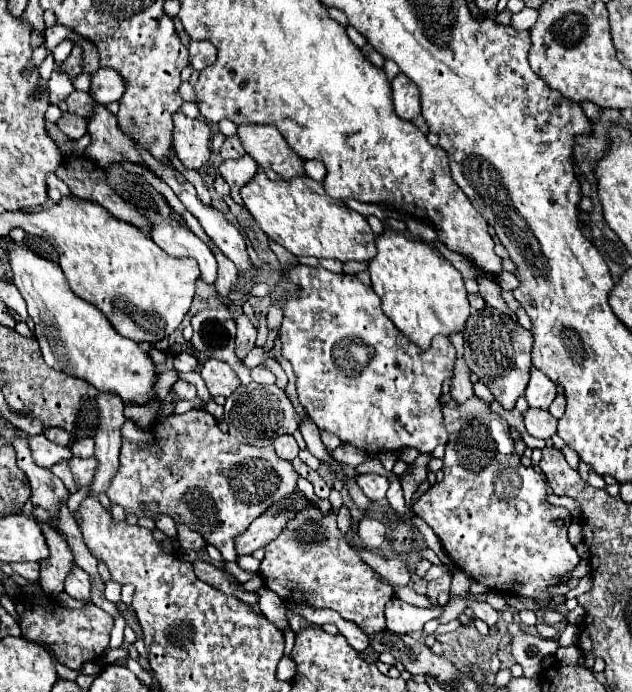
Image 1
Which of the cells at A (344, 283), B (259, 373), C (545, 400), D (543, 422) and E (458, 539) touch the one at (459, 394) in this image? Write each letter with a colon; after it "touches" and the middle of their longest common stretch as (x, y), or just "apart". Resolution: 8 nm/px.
A: touches (453, 368)
B: apart
C: apart
D: apart
E: touches (462, 403)

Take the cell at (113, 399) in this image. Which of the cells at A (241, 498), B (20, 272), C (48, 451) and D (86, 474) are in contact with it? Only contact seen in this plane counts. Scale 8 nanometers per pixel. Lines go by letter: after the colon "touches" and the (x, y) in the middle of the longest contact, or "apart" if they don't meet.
A: touches (118, 457)
B: touches (115, 393)
C: apart
D: touches (94, 469)

